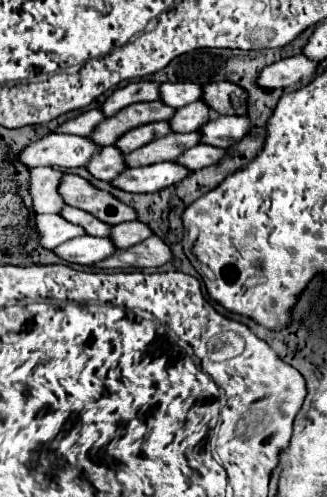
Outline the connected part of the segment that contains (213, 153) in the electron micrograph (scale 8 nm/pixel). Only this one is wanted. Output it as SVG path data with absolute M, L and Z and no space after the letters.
M200 144L200 146L190 148L188 152L184 152L184 156L180 156L180 160L176 160L176 162L184 164L184 166L188 166L192 170L200 170L200 168L218 164L224 156L226 156L224 148L210 146L210 144Z

